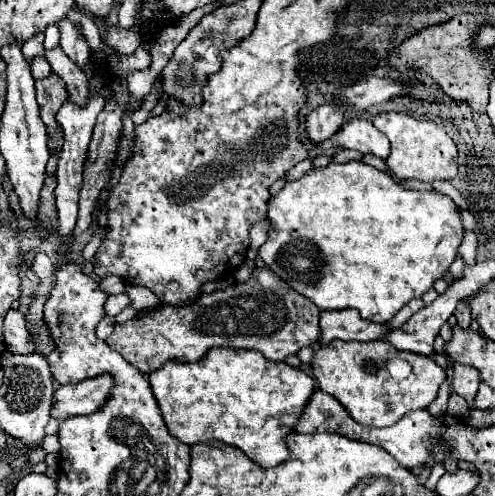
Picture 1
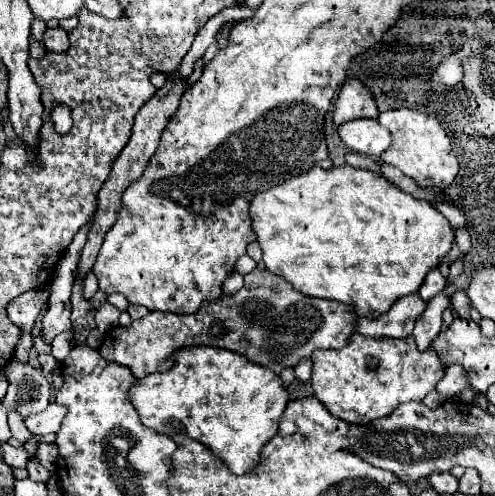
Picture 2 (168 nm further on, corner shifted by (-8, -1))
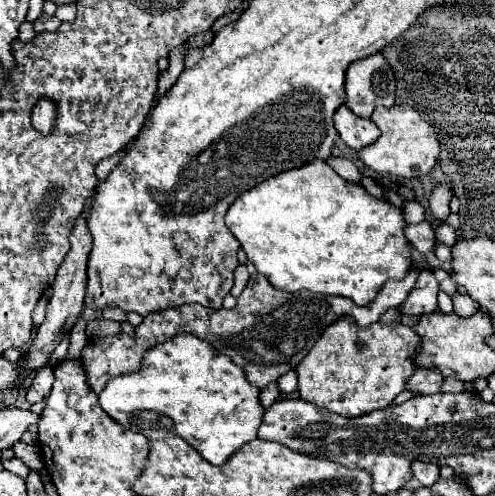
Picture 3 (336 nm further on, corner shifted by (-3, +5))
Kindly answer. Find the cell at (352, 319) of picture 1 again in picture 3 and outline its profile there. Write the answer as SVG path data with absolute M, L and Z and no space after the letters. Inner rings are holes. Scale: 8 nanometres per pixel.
M423 269L417 277L413 291L409 293L407 301L399 307L399 311L407 313L407 315L435 313L437 311L437 293L439 293L439 283L437 283L433 271Z

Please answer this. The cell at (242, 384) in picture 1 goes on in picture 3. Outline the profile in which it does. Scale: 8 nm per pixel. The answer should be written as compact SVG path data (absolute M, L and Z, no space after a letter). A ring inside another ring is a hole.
M191 333L175 335L145 351L139 371L109 379L99 393L99 405L113 421L135 433L143 433L147 439L163 439L171 433L179 435L211 465L223 465L243 443L257 439L257 429L263 421L259 389L245 379L243 369L229 361L229 357L217 353L213 345Z

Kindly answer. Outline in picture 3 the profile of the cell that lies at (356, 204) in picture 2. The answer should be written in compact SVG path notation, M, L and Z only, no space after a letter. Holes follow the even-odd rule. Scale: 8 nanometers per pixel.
M311 161L259 183L231 203L225 223L255 269L283 291L307 289L341 295L355 305L369 305L389 277L403 279L413 263L409 241L403 235L403 209L369 195L361 185L345 181L325 161Z

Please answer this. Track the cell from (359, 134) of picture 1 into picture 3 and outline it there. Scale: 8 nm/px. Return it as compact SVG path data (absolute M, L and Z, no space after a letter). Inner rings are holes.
M341 105L333 115L335 129L339 131L339 137L351 147L361 149L363 145L371 145L379 137L379 129L371 119L363 119L351 113L347 105Z

